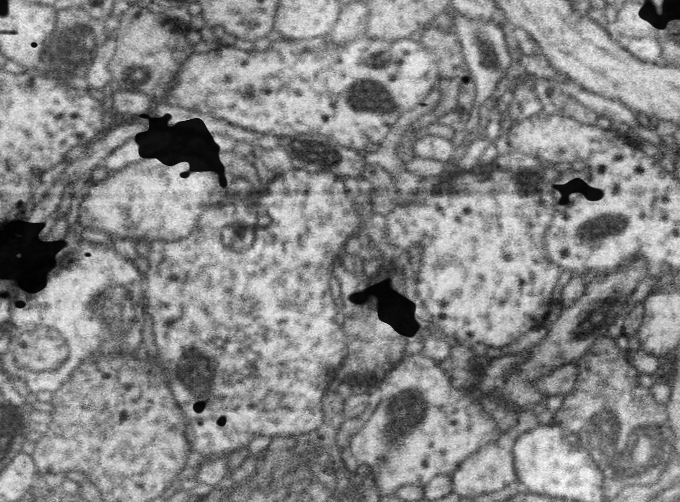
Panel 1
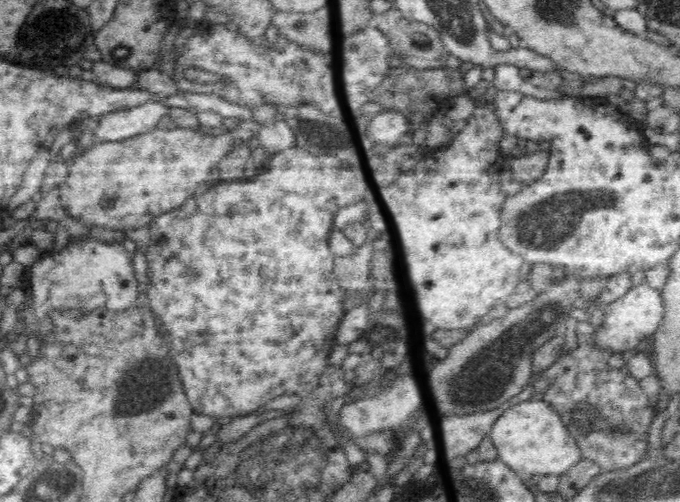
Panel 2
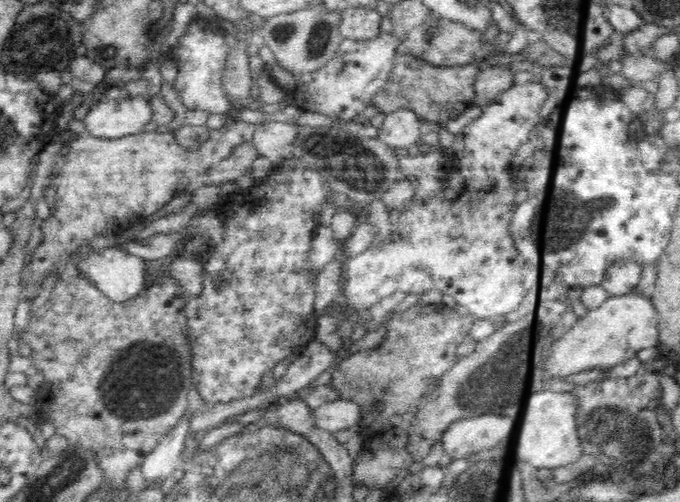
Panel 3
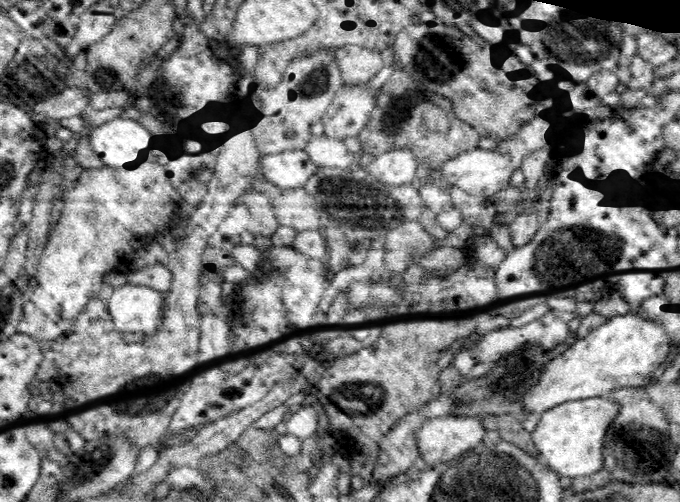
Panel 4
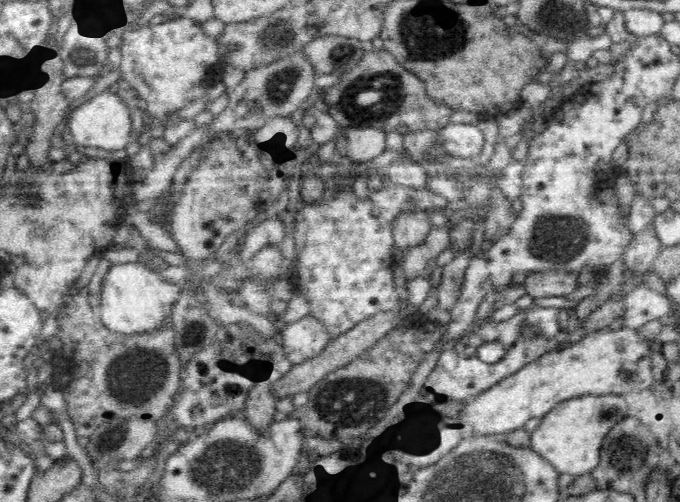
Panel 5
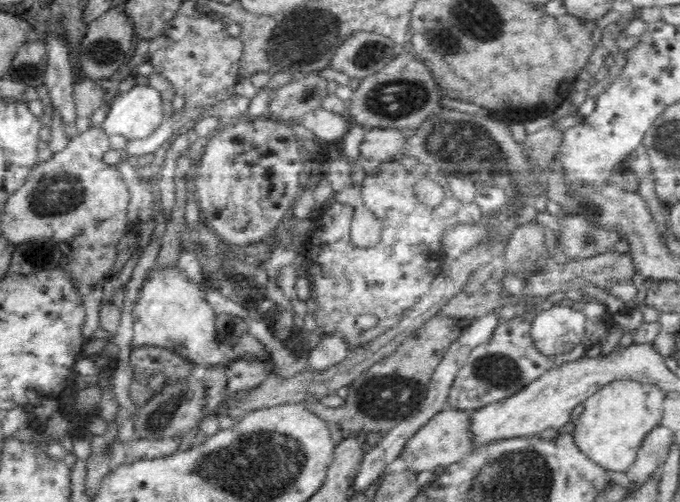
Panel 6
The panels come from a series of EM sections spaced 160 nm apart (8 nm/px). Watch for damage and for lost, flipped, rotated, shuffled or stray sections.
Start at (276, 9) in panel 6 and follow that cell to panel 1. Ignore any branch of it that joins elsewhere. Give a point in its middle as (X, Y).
(304, 14)

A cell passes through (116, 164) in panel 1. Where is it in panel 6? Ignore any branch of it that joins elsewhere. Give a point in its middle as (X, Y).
(135, 114)

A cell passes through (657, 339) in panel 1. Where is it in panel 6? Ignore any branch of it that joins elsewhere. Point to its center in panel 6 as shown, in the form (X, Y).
(548, 403)

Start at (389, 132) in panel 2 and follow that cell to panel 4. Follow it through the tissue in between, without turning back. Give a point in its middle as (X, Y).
(398, 167)

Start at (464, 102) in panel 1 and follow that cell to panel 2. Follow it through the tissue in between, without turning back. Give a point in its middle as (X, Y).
(421, 46)

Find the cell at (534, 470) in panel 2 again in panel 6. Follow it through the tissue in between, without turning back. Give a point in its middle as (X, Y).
(618, 418)

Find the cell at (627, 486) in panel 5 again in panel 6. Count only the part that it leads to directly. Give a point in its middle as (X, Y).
(653, 455)

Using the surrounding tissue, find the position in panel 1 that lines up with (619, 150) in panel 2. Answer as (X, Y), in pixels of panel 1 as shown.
(641, 172)

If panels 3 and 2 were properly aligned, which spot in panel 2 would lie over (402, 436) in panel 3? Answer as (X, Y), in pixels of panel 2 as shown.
(404, 432)

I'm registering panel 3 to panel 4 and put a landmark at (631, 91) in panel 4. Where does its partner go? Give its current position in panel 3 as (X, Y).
(604, 56)

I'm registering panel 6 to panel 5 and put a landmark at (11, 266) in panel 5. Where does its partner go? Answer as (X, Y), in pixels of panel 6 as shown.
(45, 264)

